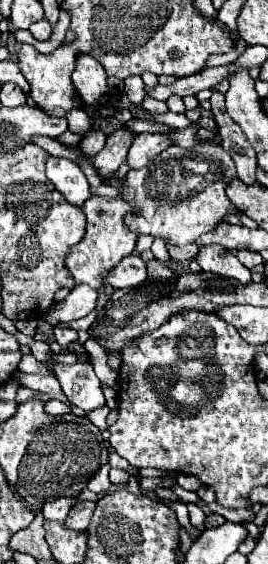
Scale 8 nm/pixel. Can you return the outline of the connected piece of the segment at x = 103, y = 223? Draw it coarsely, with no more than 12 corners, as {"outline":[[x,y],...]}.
{"outline":[[88,197],[86,235],[66,267],[100,289],[104,273],[136,249],[122,197]]}

